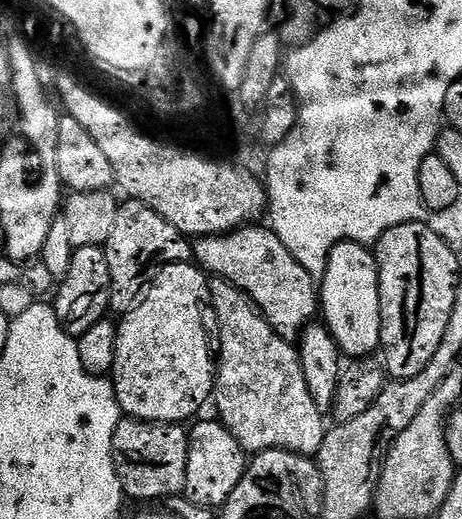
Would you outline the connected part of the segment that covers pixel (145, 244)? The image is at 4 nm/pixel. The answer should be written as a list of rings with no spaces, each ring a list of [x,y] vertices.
[[[130,198],[118,207],[115,231],[111,233],[111,238],[103,245],[103,249],[113,283],[109,307],[113,312],[117,311],[117,314],[135,310],[135,306],[143,306],[147,288],[145,275],[149,268],[156,269],[166,264],[187,264],[194,259],[190,237],[181,233],[151,206]]]

